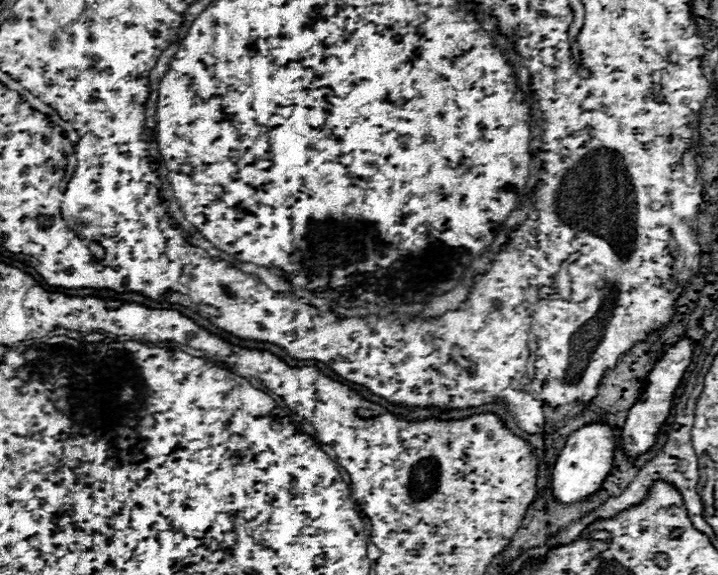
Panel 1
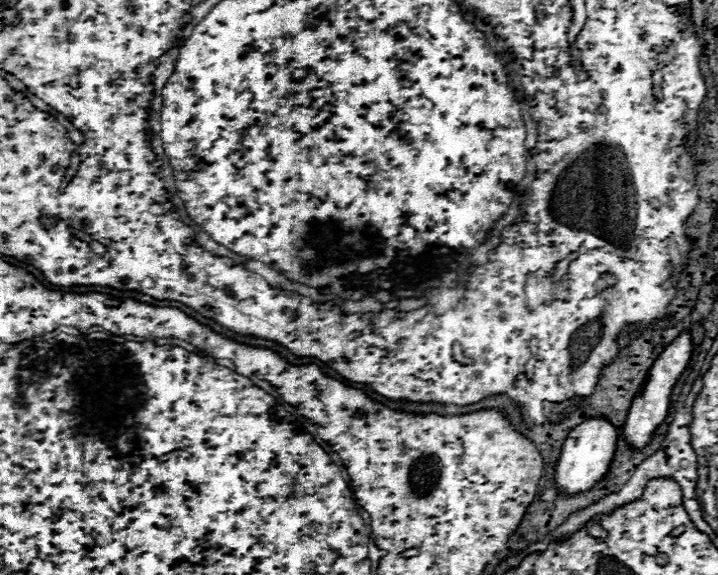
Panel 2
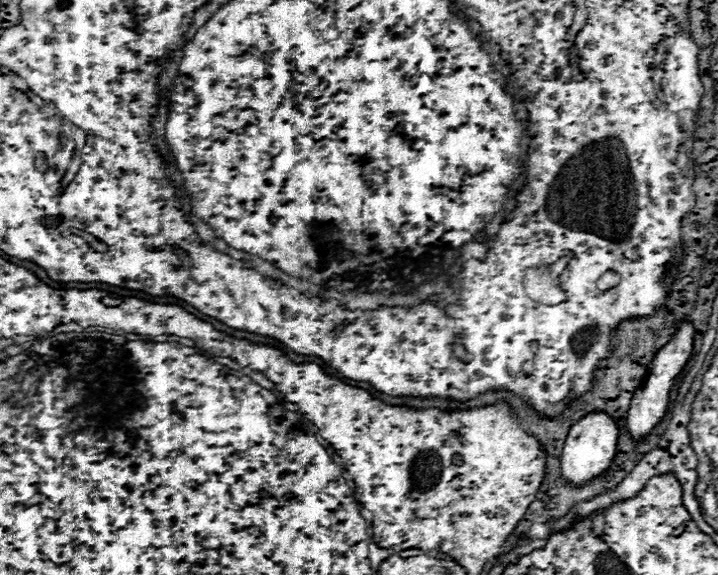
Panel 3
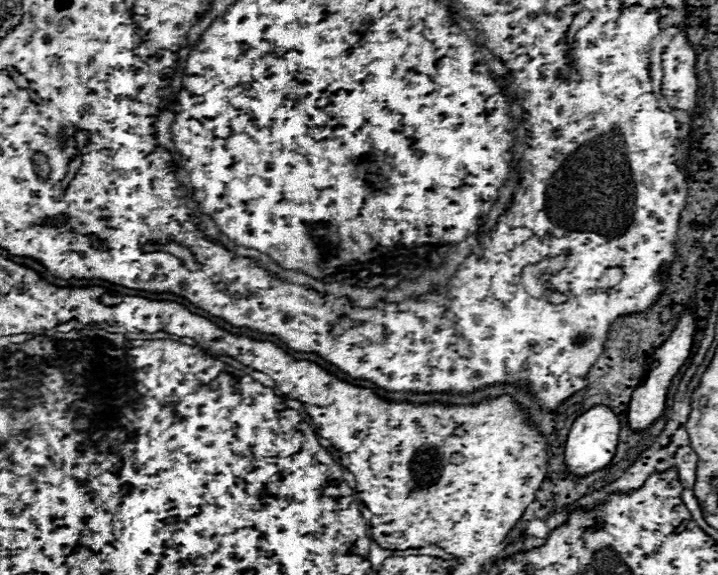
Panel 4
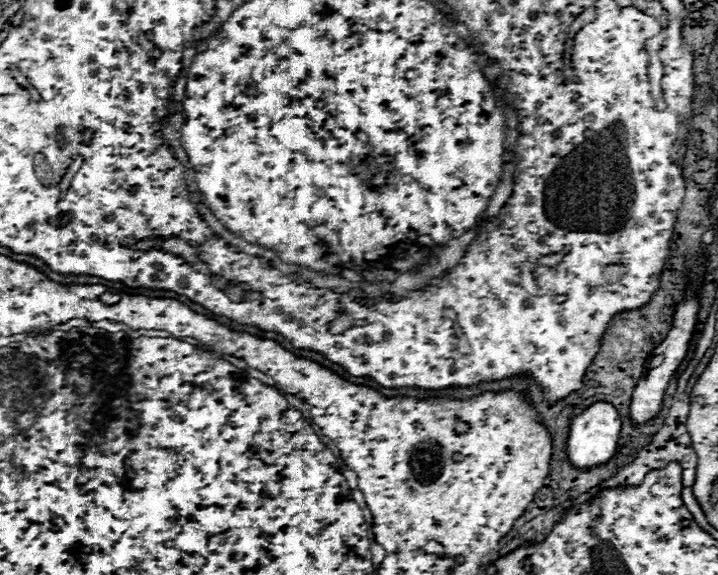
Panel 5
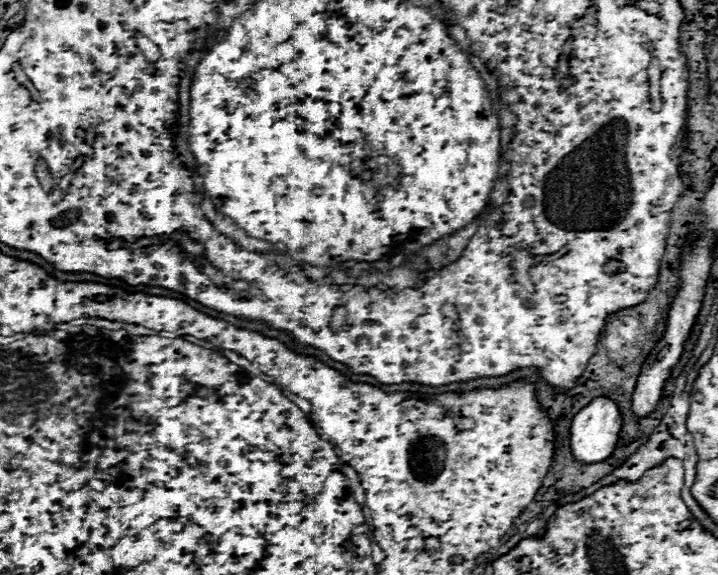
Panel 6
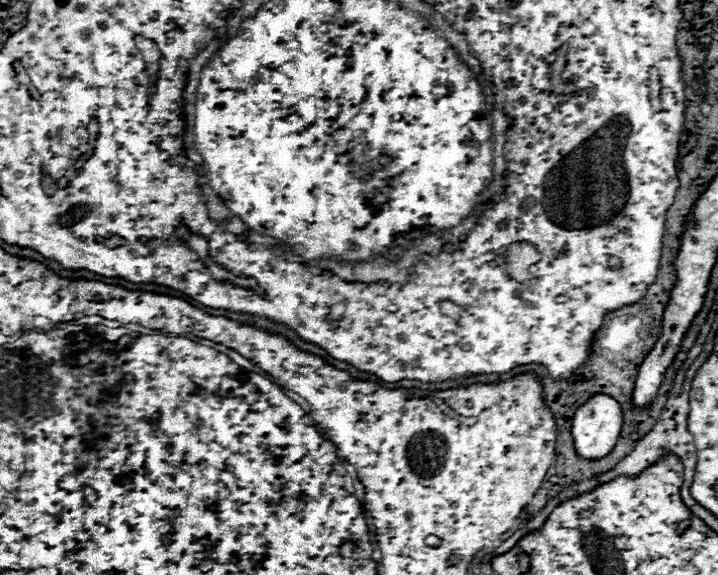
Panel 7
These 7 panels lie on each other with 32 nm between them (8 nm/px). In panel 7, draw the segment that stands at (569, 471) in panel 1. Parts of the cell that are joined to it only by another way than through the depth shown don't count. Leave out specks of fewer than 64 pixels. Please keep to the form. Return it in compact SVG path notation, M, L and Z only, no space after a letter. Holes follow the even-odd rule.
M592 396L572 420L572 440L578 458L600 460L612 452L622 428L620 404L606 396Z

